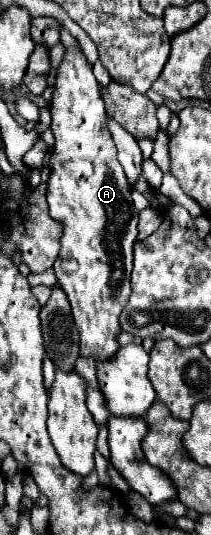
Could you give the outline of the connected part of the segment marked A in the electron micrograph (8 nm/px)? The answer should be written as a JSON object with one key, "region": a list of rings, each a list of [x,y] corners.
{"region":[[[67,48],[63,60],[57,68],[55,84],[51,98],[51,132],[55,136],[53,152],[47,160],[51,176],[47,180],[47,204],[49,216],[57,222],[63,222],[61,234],[61,252],[55,260],[57,286],[65,290],[75,328],[81,336],[81,356],[91,356],[95,360],[109,360],[119,344],[115,336],[121,332],[119,314],[131,296],[131,268],[133,268],[133,244],[137,240],[137,216],[133,208],[131,190],[125,180],[125,172],[117,160],[117,148],[113,144],[111,132],[107,128],[105,102],[101,100],[101,86],[93,76],[93,66],[87,62],[85,54],[79,48]]]}

